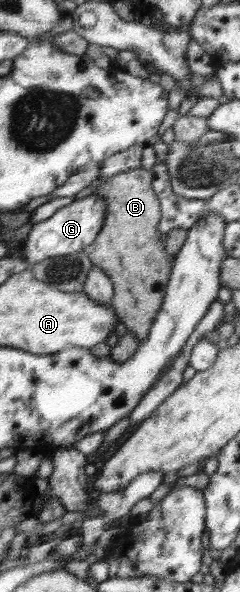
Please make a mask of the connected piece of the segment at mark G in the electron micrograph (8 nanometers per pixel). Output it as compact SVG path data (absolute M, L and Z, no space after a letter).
M89 195L79 200L74 200L69 206L58 210L52 218L46 219L32 226L26 238L26 248L22 259L30 266L56 255L70 255L76 251L84 250L93 241L100 231L105 215L106 201L98 195Z

